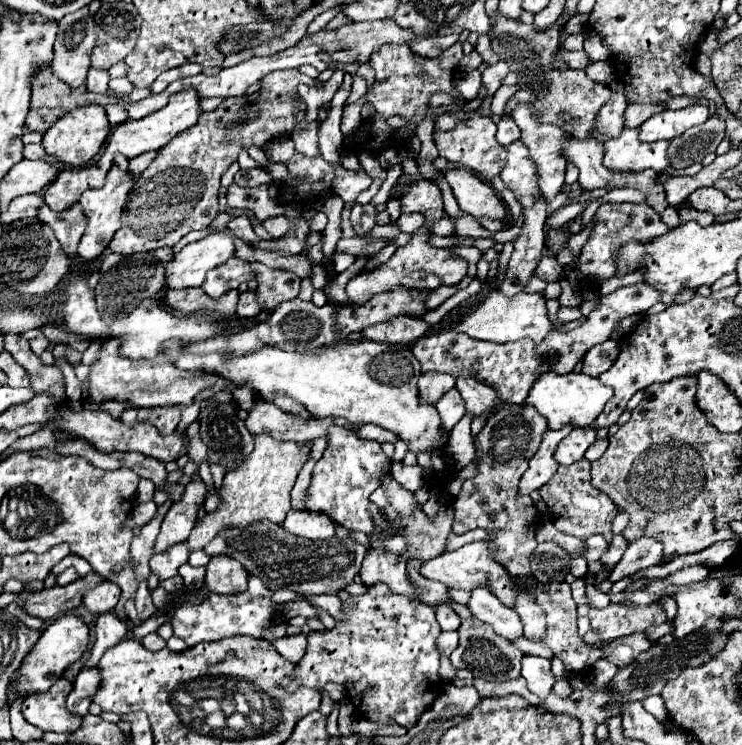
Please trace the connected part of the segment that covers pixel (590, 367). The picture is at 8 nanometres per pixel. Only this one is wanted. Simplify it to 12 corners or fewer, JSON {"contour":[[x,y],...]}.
{"contour":[[607,340],[587,350],[581,372],[599,378],[613,366],[619,342]]}

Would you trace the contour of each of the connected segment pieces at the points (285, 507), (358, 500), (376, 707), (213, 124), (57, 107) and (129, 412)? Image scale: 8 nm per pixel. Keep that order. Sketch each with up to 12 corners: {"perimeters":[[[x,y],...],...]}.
{"perimeters":[[[253,434],[227,472],[217,512],[191,532],[201,550],[221,528],[283,524],[311,442]],[[333,426],[305,510],[409,548],[369,500],[391,470],[381,442]],[[385,584],[311,632],[295,682],[411,728],[441,684],[435,608]],[[299,70],[225,98],[139,174],[109,250],[175,246],[219,212],[221,176],[305,118]],[[51,68],[33,78],[27,128],[47,132],[77,106],[117,102],[113,94],[71,90]],[[179,406],[125,408],[121,420],[147,420],[161,434],[175,432]]]}

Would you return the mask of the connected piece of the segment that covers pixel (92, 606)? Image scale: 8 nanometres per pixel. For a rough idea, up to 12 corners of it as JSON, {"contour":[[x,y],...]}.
{"contour":[[105,580],[93,586],[83,604],[93,614],[111,612],[119,586]]}

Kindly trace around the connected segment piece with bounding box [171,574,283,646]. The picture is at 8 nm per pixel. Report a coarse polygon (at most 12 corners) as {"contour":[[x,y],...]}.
{"contour":[[249,574],[241,594],[203,594],[173,610],[187,646],[263,630],[283,604]]}

